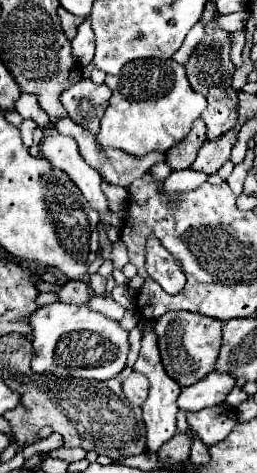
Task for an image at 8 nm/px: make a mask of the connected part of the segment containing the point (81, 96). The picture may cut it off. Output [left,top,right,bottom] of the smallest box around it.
[61,81,111,133]

